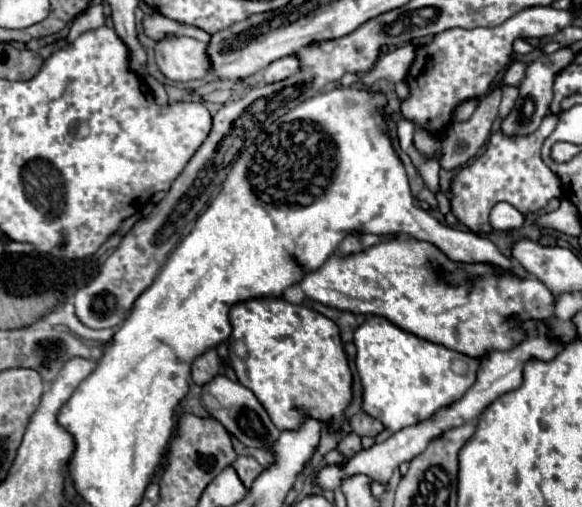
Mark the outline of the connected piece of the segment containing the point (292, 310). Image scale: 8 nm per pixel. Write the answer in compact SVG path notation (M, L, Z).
M268 296L234 304L230 310L230 324L232 324L230 342L242 340L248 348L246 358L236 356L234 350L230 348L232 368L240 384L250 388L254 396L260 400L260 404L264 404L264 410L268 412L276 428L296 430L306 416L314 416L330 424L332 430L340 428L340 422L344 420L344 408L352 398L352 372L348 368L338 326L330 318L322 316L320 312L304 304L300 306L290 304L282 296Z

